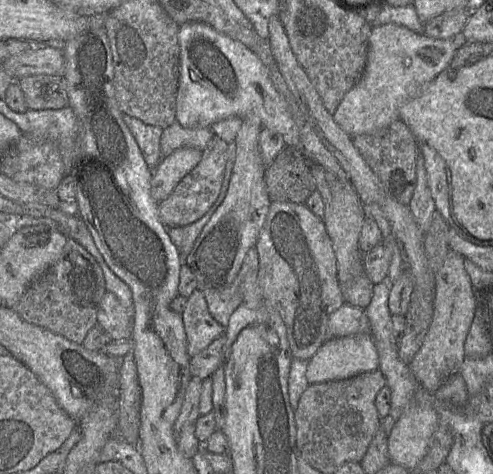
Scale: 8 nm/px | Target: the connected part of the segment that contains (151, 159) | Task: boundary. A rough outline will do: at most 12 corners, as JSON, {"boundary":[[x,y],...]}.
{"boundary":[[130,115],[123,118],[146,164],[155,169],[162,159],[163,129]]}

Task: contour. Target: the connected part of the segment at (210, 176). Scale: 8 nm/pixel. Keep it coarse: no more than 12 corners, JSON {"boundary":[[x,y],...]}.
{"boundary":[[214,133],[198,165],[158,204],[184,227],[220,194],[228,143]]}

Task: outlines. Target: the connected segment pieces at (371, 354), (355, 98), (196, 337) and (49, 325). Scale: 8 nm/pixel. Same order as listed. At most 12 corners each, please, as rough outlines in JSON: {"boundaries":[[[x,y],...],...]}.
{"boundaries":[[[369,332],[328,339],[308,361],[309,385],[378,370]],[[373,27],[364,73],[333,114],[386,128],[450,67],[462,31]],[[199,289],[182,320],[190,357],[225,331]],[[68,238],[13,310],[82,344],[106,292],[95,258]]]}

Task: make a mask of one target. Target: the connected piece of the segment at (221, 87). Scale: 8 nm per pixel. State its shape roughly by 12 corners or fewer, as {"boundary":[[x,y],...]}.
{"boundary":[[180,24],[177,122],[256,114],[299,146],[289,105],[255,53]]}

